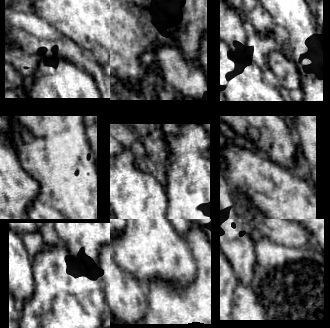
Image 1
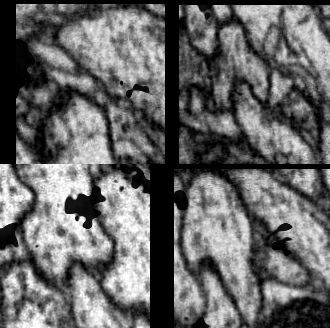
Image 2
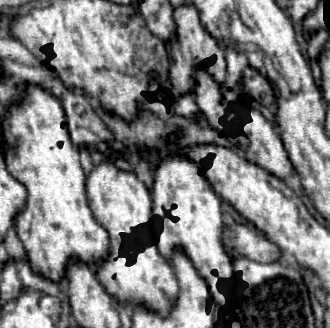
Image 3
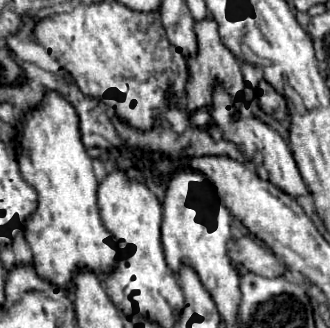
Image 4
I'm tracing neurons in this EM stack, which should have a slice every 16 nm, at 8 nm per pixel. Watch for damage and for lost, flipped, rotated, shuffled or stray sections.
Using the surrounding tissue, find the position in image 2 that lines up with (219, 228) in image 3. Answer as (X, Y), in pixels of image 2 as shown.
(250, 248)

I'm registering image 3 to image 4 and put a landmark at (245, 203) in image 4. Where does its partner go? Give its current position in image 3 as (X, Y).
(234, 189)

